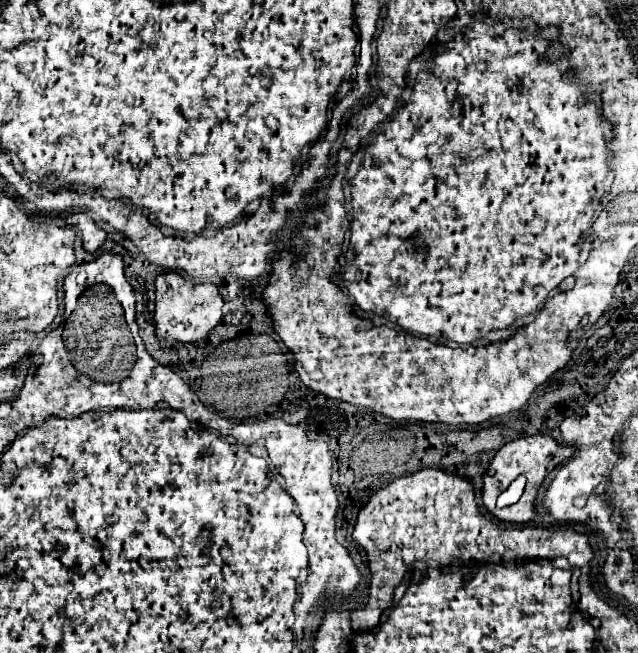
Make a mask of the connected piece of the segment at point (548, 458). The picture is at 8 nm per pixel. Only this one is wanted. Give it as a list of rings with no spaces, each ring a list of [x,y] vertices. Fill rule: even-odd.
[[[534,435],[534,437],[522,437],[522,439],[516,439],[516,441],[510,441],[506,443],[498,453],[496,457],[492,459],[486,475],[484,475],[484,505],[486,509],[498,517],[500,521],[508,521],[508,523],[528,523],[536,517],[536,495],[538,495],[538,489],[542,485],[542,481],[546,479],[546,475],[558,467],[562,461],[570,459],[574,453],[572,445],[560,445],[554,437],[548,437],[548,435]],[[518,475],[526,475],[528,483],[526,483],[526,489],[524,489],[524,495],[520,499],[520,503],[512,505],[512,507],[504,507],[504,509],[498,509],[496,507],[496,497],[504,491],[504,487],[510,485],[510,481],[514,481]]]

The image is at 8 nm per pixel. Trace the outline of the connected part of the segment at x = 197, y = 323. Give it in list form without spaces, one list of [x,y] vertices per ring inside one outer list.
[[[162,273],[156,277],[156,335],[160,339],[178,339],[184,343],[204,339],[222,319],[222,297],[214,284],[194,284],[178,273]]]

